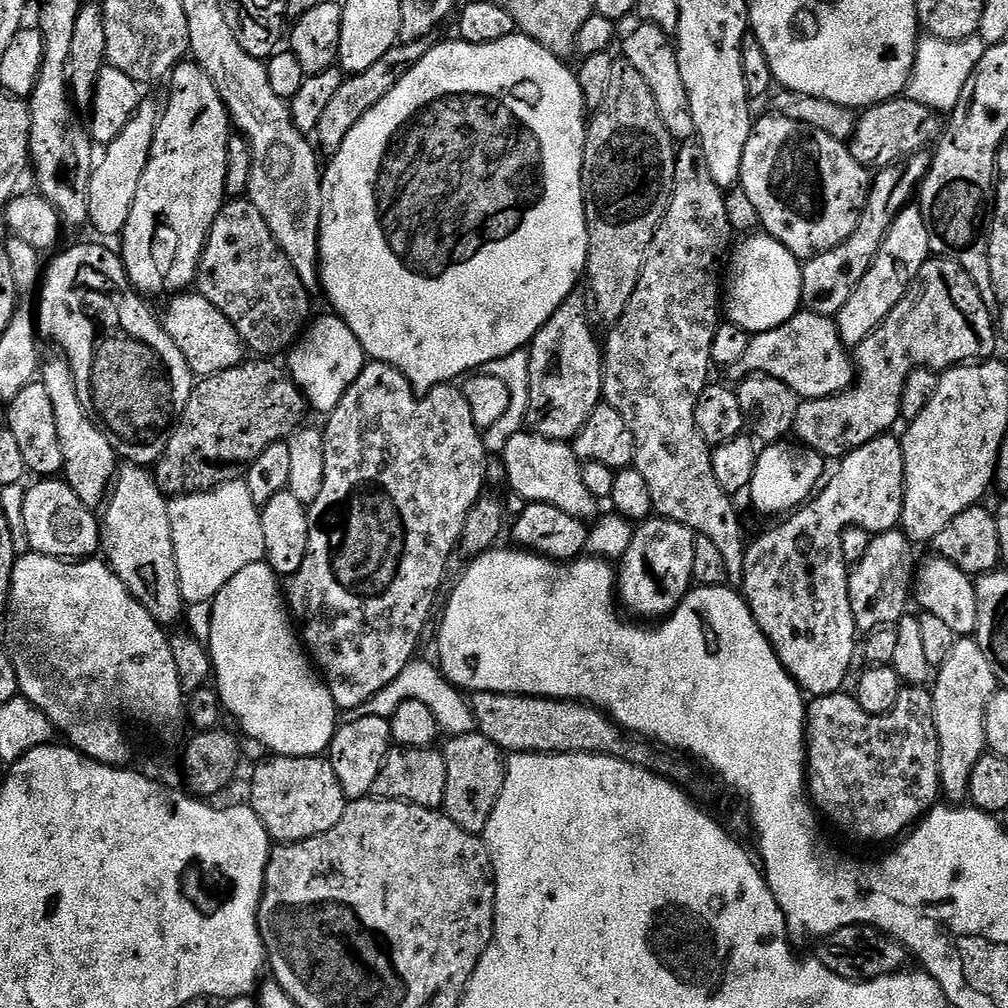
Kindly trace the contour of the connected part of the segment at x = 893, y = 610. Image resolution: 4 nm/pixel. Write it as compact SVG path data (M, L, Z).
M893 530L890 532L881 532L879 534L873 535L872 541L870 542L870 547L867 548L866 554L862 554L862 558L856 564L851 565L850 571L848 573L848 590L850 594L850 610L854 614L854 622L856 623L857 629L861 633L867 634L875 630L876 628L886 628L889 626L895 626L900 623L900 620L909 611L908 600L910 604L910 597L913 595L913 577L914 573L918 567L918 559L914 553L914 545L911 540L904 537L903 531Z

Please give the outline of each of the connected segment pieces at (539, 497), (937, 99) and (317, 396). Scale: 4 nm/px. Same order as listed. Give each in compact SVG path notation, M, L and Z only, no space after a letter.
M527 430L514 434L506 442L502 453L506 484L516 491L513 493L519 499L534 504L558 506L558 510L566 510L566 514L588 522L597 515L598 501L582 483L581 463L574 454L571 443L547 440Z
M979 34L962 41L943 41L942 38L925 35L916 46L912 76L906 89L907 99L922 102L922 106L930 106L941 114L951 113L952 108L958 106L962 89L970 74L974 74L974 66L978 66L985 47Z
M335 314L327 315L316 324L314 322L301 335L286 358L287 371L299 386L305 401L311 409L313 407L324 416L337 408L342 395L350 388L354 379L358 378L358 374L368 362L367 353L344 320Z

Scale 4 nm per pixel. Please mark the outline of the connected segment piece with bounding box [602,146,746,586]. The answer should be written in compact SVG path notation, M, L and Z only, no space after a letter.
M681 147L676 158L676 169L674 170L674 178L672 179L668 198L668 209L658 226L658 230L654 234L654 242L650 242L650 250L646 254L646 262L642 266L642 274L638 278L638 286L634 286L634 294L630 298L630 302L626 306L620 321L611 325L609 332L612 333L609 334L608 341L605 339L602 344L604 353L602 400L603 403L614 406L614 410L618 410L618 414L622 414L622 419L626 422L626 426L630 426L630 434L634 436L634 442L636 443L634 467L638 470L638 474L642 474L642 479L646 482L647 489L650 490L650 502L652 503L653 513L657 517L673 520L682 526L686 526L691 532L696 533L697 536L710 538L710 542L714 542L714 547L722 553L722 559L726 562L728 584L740 586L744 582L744 549L746 547L744 528L740 525L740 516L736 513L735 506L732 505L735 504L733 497L728 496L726 490L722 490L722 486L718 486L718 480L714 478L712 448L704 441L698 426L694 422L694 406L698 406L698 394L702 394L704 385L709 383L708 368L711 369L713 367L710 346L714 342L716 329L722 323L722 261L729 255L730 249L734 244L734 233L730 222L726 218L725 195L725 189L718 187L710 178L708 167L702 162L702 153L699 147Z

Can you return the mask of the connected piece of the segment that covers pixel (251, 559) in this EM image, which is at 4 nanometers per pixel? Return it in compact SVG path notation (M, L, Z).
M243 479L211 488L209 492L175 497L168 505L168 513L178 566L178 590L182 590L185 605L207 605L238 570L264 560L260 508L250 498Z

